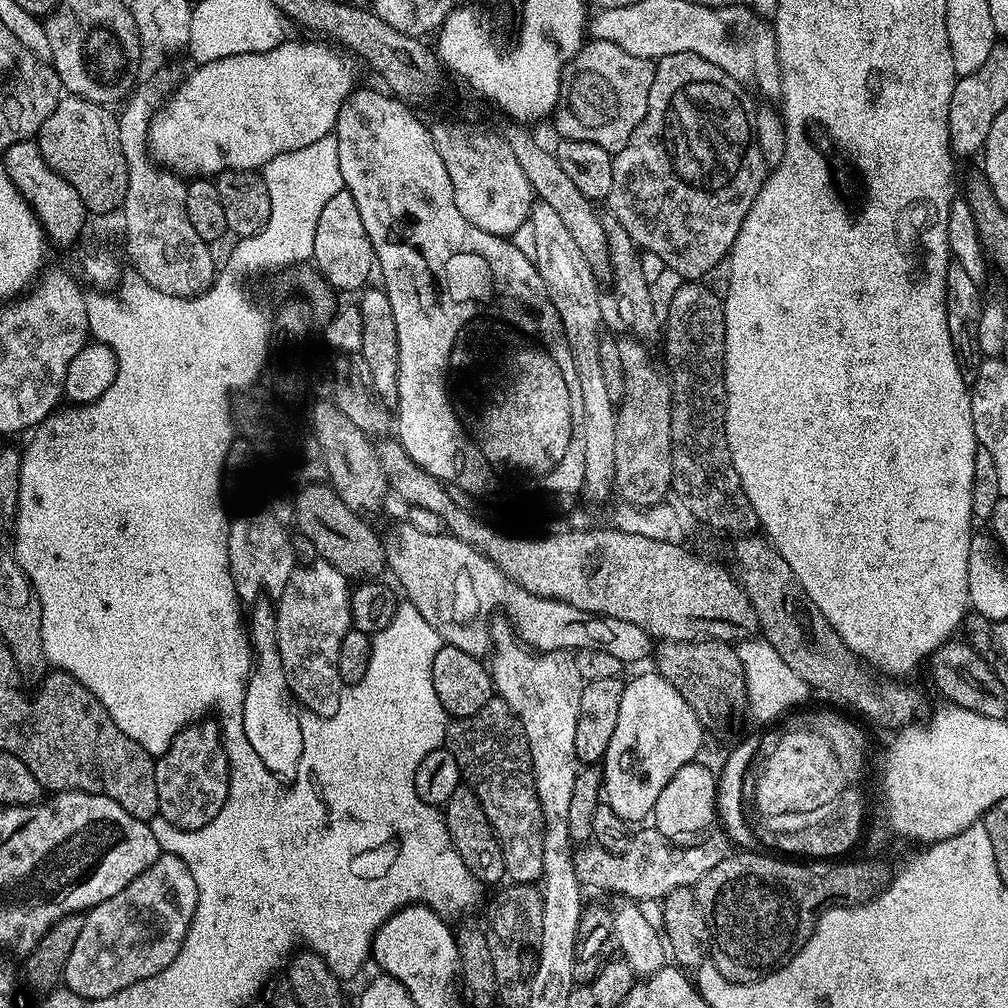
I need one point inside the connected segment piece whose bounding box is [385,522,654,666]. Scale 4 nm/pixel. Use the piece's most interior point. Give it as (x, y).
(454, 587)

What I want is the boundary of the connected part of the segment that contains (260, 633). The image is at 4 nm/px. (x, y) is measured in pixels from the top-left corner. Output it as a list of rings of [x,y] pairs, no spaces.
[[[256,618],[247,621],[248,642],[252,646],[254,661],[251,672],[246,677],[244,689],[244,713],[242,722],[250,746],[262,758],[266,770],[277,778],[291,778],[296,775],[302,754],[302,730],[297,705],[292,691],[288,688],[282,658],[276,649],[276,619]]]

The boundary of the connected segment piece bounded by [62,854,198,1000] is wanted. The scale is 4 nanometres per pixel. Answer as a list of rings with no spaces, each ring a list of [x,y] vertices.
[[[161,854],[154,866],[138,874],[126,890],[118,890],[114,898],[106,898],[106,902],[88,909],[82,934],[78,934],[78,942],[74,942],[70,958],[66,958],[63,983],[74,994],[97,1000],[157,976],[174,962],[197,902],[198,890],[186,862]]]

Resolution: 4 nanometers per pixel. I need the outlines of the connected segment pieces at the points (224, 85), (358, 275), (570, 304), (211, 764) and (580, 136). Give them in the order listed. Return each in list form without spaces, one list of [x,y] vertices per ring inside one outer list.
[[[285,39],[284,43],[279,44],[274,50],[265,52],[255,52],[254,54],[234,54],[226,58],[211,60],[205,64],[193,67],[193,72],[181,82],[176,88],[176,93],[168,100],[168,108],[161,107],[150,120],[150,152],[153,157],[163,167],[171,168],[173,172],[184,178],[212,178],[221,172],[229,170],[253,170],[263,169],[264,165],[269,164],[278,154],[286,154],[290,150],[298,150],[302,146],[310,146],[310,142],[318,142],[318,138],[333,135],[338,110],[348,100],[348,96],[357,87],[356,72],[352,69],[352,64],[347,60],[347,55],[339,56],[335,52],[337,49],[331,43],[323,42],[319,44],[316,40],[308,40],[303,44],[300,40]]]
[[[346,190],[334,194],[334,198],[326,202],[326,207],[318,217],[318,230],[314,230],[311,263],[337,293],[352,291],[355,293],[369,283],[368,275],[371,272],[373,275],[372,243],[366,234],[366,226],[362,226],[362,214],[358,214],[358,206]]]
[[[539,202],[533,203],[532,210],[530,213],[530,221],[534,226],[535,231],[535,253],[537,255],[534,261],[538,274],[542,278],[542,282],[546,286],[548,291],[548,297],[550,302],[554,306],[554,310],[558,314],[558,318],[562,322],[564,327],[564,337],[568,340],[568,345],[572,351],[572,357],[574,358],[574,366],[576,367],[576,377],[578,378],[578,390],[580,391],[580,415],[578,417],[578,423],[580,429],[582,430],[582,442],[584,443],[584,453],[586,454],[586,474],[584,475],[584,490],[583,495],[585,497],[589,496],[592,500],[602,500],[607,494],[608,490],[611,491],[613,487],[613,480],[615,478],[615,462],[614,462],[614,438],[615,438],[615,420],[617,405],[610,398],[610,393],[606,390],[606,381],[602,375],[602,366],[600,365],[600,338],[602,335],[602,329],[600,329],[600,288],[598,285],[598,278],[590,270],[590,262],[586,262],[586,258],[582,258],[582,250],[578,250],[578,242],[574,242],[574,238],[570,238],[570,230],[566,230],[566,225],[562,223],[562,217],[554,211],[550,206],[541,204]]]
[[[200,718],[184,725],[156,760],[159,815],[184,830],[198,830],[222,810],[228,797],[228,759],[215,719]]]
[[[589,39],[580,47],[576,57],[564,65],[564,73],[560,76],[560,97],[554,113],[559,135],[565,140],[594,142],[602,146],[602,150],[613,154],[620,152],[622,146],[630,142],[630,134],[634,134],[646,114],[655,73],[656,65],[653,61],[634,58],[634,54],[626,54],[622,46],[614,46],[614,42]]]

